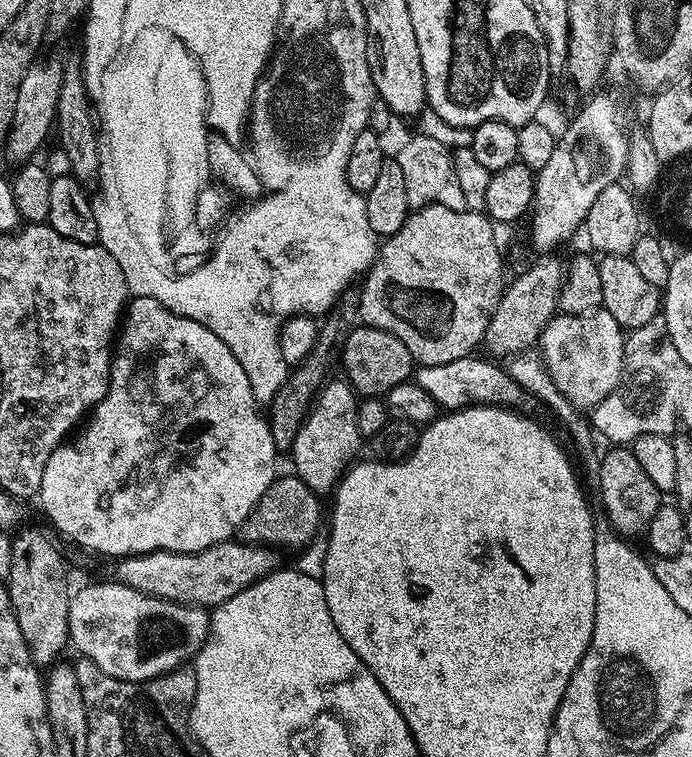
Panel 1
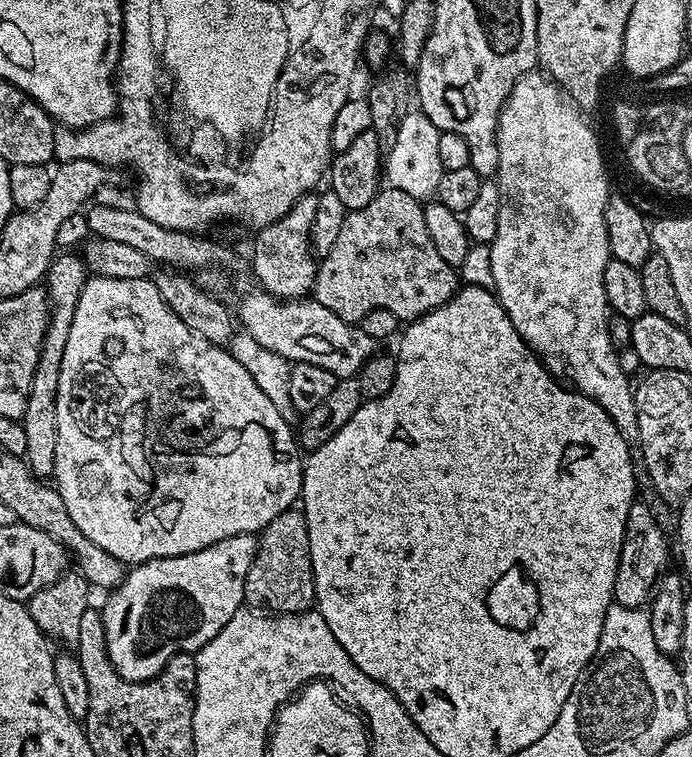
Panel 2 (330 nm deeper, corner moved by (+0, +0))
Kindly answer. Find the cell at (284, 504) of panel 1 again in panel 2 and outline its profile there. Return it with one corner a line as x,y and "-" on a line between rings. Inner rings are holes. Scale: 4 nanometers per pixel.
287,508
259,533
256,557
246,574
244,598
247,607
268,614
307,612
316,603
316,587
310,558
310,530
303,511

